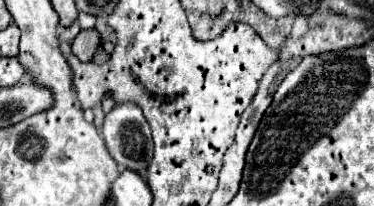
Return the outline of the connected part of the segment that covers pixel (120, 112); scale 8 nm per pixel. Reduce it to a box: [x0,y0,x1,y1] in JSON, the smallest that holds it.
[102,103,152,173]

